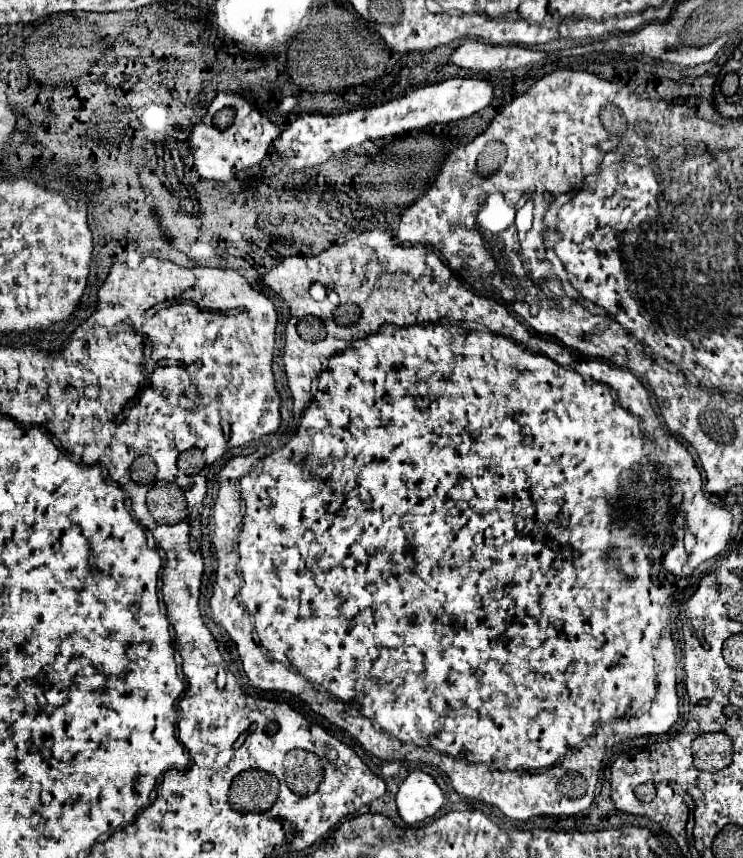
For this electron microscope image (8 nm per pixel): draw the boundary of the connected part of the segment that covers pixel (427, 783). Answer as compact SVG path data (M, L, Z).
M412 772L402 782L396 794L400 818L406 824L416 824L432 818L444 804L444 794L430 774Z

